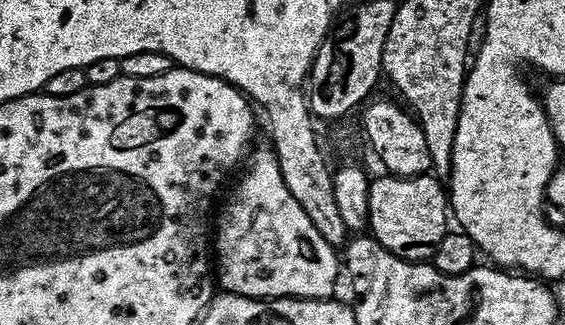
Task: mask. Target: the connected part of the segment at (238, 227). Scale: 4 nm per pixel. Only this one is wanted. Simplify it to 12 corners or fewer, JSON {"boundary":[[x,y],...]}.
{"boundary":[[257,148],[213,228],[220,289],[334,297],[341,260]]}

